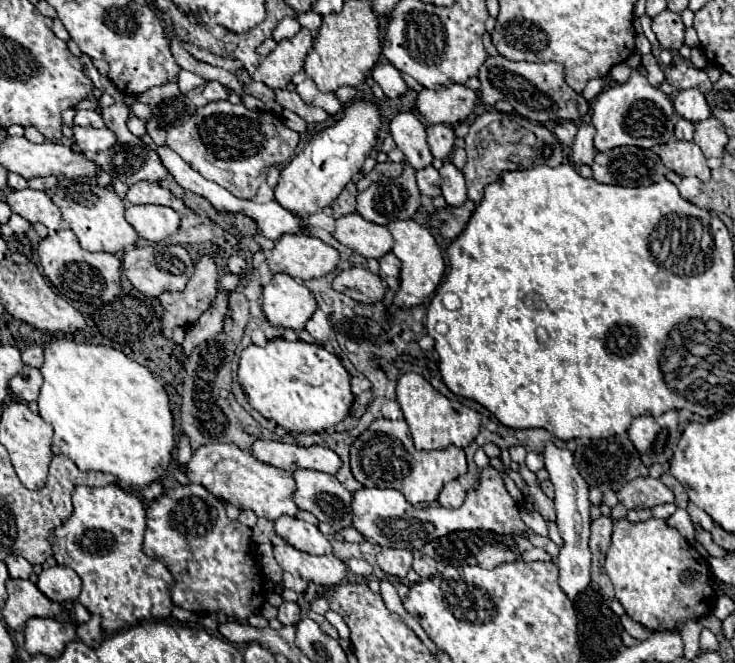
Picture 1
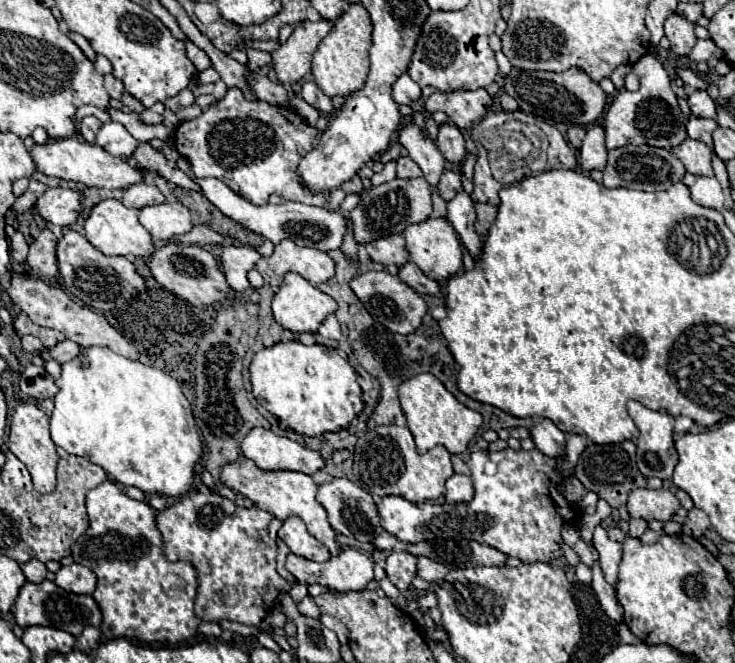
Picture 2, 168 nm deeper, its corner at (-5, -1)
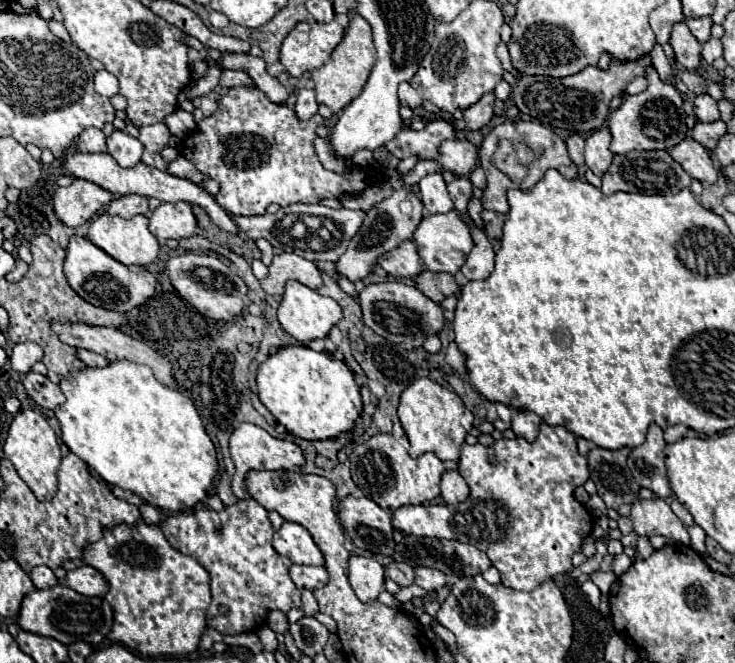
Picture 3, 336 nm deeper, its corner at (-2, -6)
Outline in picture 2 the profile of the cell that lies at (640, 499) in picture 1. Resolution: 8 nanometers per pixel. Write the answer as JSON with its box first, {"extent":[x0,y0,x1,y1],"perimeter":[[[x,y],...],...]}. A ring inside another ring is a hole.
{"extent":[628,488,680,522],"perimeter":[[[638,488],[632,490],[628,496],[628,512],[632,518],[644,518],[646,522],[650,520],[660,520],[668,522],[680,508],[678,498],[670,490],[648,490],[648,488]]]}

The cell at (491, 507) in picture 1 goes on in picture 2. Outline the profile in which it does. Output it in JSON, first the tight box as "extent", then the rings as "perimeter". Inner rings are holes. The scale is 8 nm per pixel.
{"extent":[378,448,580,564],"perimeter":[[[538,448],[500,452],[472,450],[470,470],[474,482],[474,498],[468,504],[422,504],[416,506],[400,496],[386,496],[378,502],[382,516],[382,528],[394,534],[400,542],[424,542],[438,538],[466,538],[488,544],[508,558],[518,558],[522,564],[550,562],[564,556],[562,528],[564,524],[576,524],[580,510],[576,510],[562,494],[560,484],[574,478],[574,472],[566,474],[558,470],[558,462],[564,458],[546,458]]]}

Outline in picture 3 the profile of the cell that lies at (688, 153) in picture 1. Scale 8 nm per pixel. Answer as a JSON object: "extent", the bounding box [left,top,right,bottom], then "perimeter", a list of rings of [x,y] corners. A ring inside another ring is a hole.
{"extent":[671,139,717,183],"perimeter":[[[685,139],[679,145],[675,145],[671,151],[671,157],[681,163],[681,167],[697,181],[701,183],[715,183],[717,181],[717,171],[711,163],[709,153],[703,149],[703,145],[699,145],[693,139]]]}

